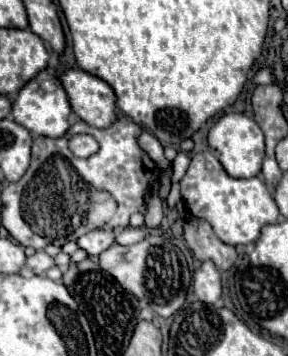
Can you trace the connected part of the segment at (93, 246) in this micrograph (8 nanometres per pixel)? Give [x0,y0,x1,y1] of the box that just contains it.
[77,229,115,257]

